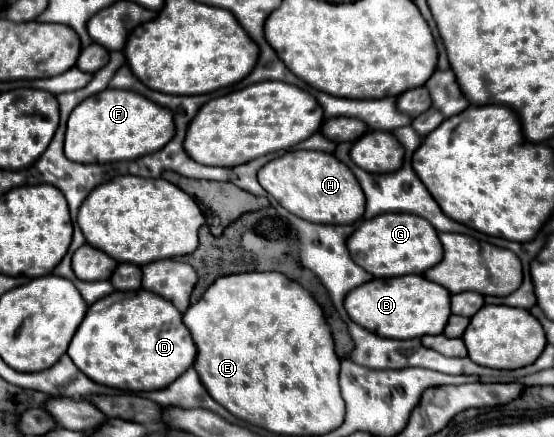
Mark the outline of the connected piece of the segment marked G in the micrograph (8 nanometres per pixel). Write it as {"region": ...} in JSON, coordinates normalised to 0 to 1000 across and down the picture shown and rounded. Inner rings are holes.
{"region":[[[690,487],[657,506],[628,542],[628,570],[639,602],[675,634],[722,634],[740,625],[762,629],[769,616],[798,597],[798,556],[791,533],[776,519],[776,510],[769,510],[769,501],[744,487]]]}

